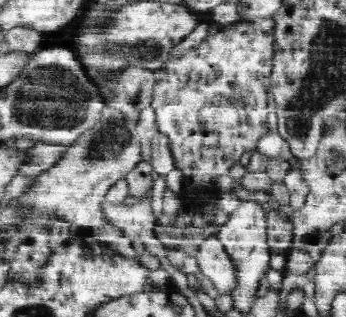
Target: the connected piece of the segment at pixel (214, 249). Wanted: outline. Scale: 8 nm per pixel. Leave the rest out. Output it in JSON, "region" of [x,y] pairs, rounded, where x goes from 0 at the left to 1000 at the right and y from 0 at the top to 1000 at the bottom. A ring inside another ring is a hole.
{"region":[[[607,738],[584,757],[564,811],[581,858],[601,871],[630,927],[668,927],[688,902],[688,836],[659,801],[650,770],[624,738]]]}

